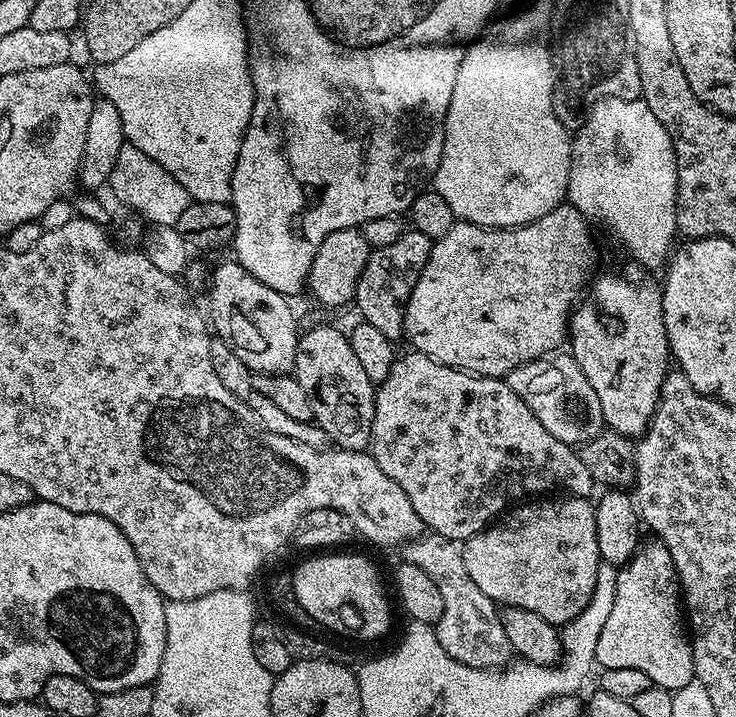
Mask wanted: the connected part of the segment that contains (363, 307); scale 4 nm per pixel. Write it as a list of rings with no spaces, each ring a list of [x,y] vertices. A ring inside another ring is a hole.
[[[405,230],[398,242],[369,251],[366,270],[362,270],[362,278],[358,278],[354,304],[360,307],[362,320],[393,342],[404,336],[404,307],[426,266],[433,243],[426,234]]]

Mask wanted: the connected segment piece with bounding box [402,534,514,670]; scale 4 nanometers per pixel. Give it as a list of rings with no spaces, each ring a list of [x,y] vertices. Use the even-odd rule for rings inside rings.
[[[421,534],[403,545],[402,552],[403,563],[418,566],[418,570],[423,570],[442,593],[442,616],[434,625],[442,650],[466,666],[493,670],[505,667],[514,653],[506,638],[506,630],[502,630],[501,609],[495,600],[486,598],[470,579],[470,574],[466,574],[463,543],[445,536]]]

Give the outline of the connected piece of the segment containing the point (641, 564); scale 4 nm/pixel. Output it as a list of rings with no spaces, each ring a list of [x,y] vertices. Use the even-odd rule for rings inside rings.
[[[655,538],[645,539],[635,554],[617,571],[614,606],[610,609],[606,626],[602,626],[602,634],[598,634],[595,663],[600,666],[623,666],[630,670],[642,670],[642,674],[646,674],[646,678],[650,678],[657,688],[675,690],[686,686],[695,677],[696,667],[692,657],[690,632],[685,620],[686,616],[682,611],[682,589],[680,579],[676,577],[674,558],[670,558],[670,550],[666,550],[662,541]]]

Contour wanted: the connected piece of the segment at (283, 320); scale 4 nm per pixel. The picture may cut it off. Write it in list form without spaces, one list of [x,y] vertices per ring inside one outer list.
[[[235,262],[220,264],[213,272],[210,272],[210,284],[212,289],[208,292],[208,312],[211,327],[215,335],[221,340],[228,341],[228,344],[246,362],[246,366],[254,374],[288,374],[296,366],[296,342],[298,331],[296,332],[296,316],[292,313],[289,297],[280,292],[270,290],[254,274],[250,274],[242,265]]]

